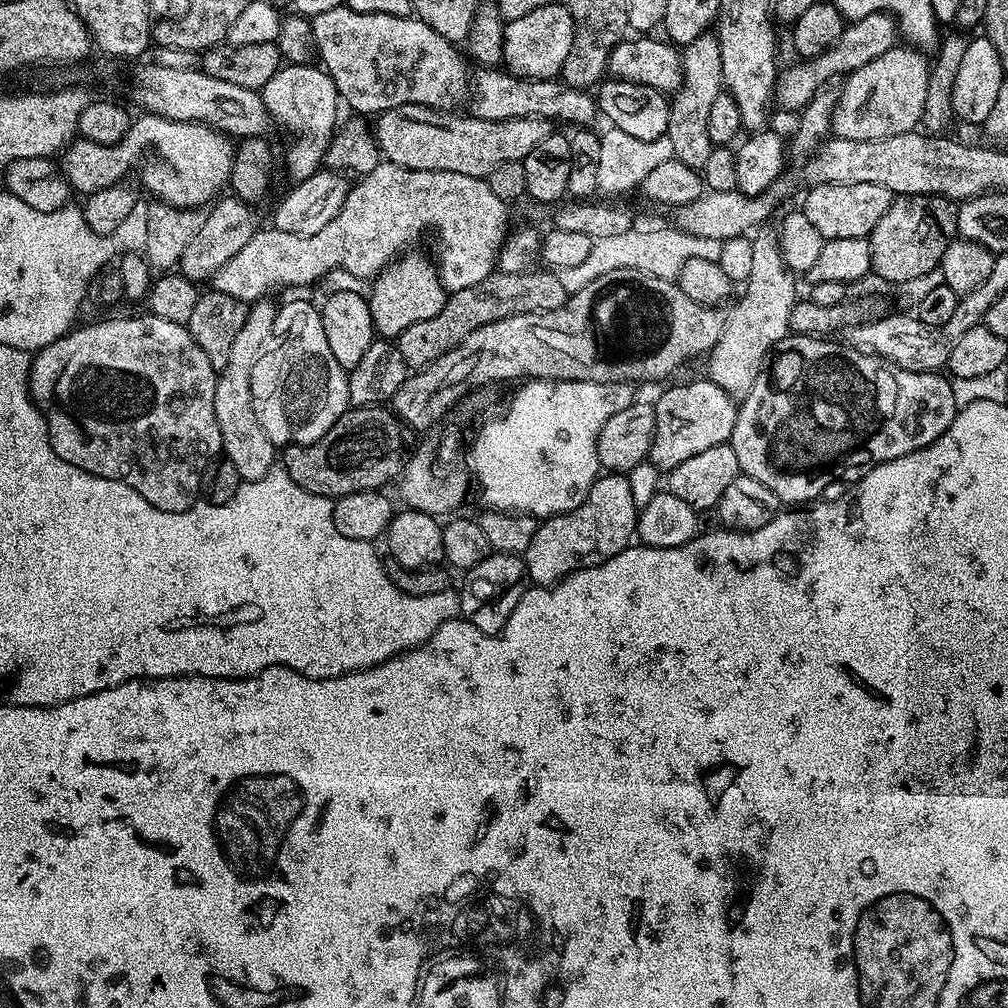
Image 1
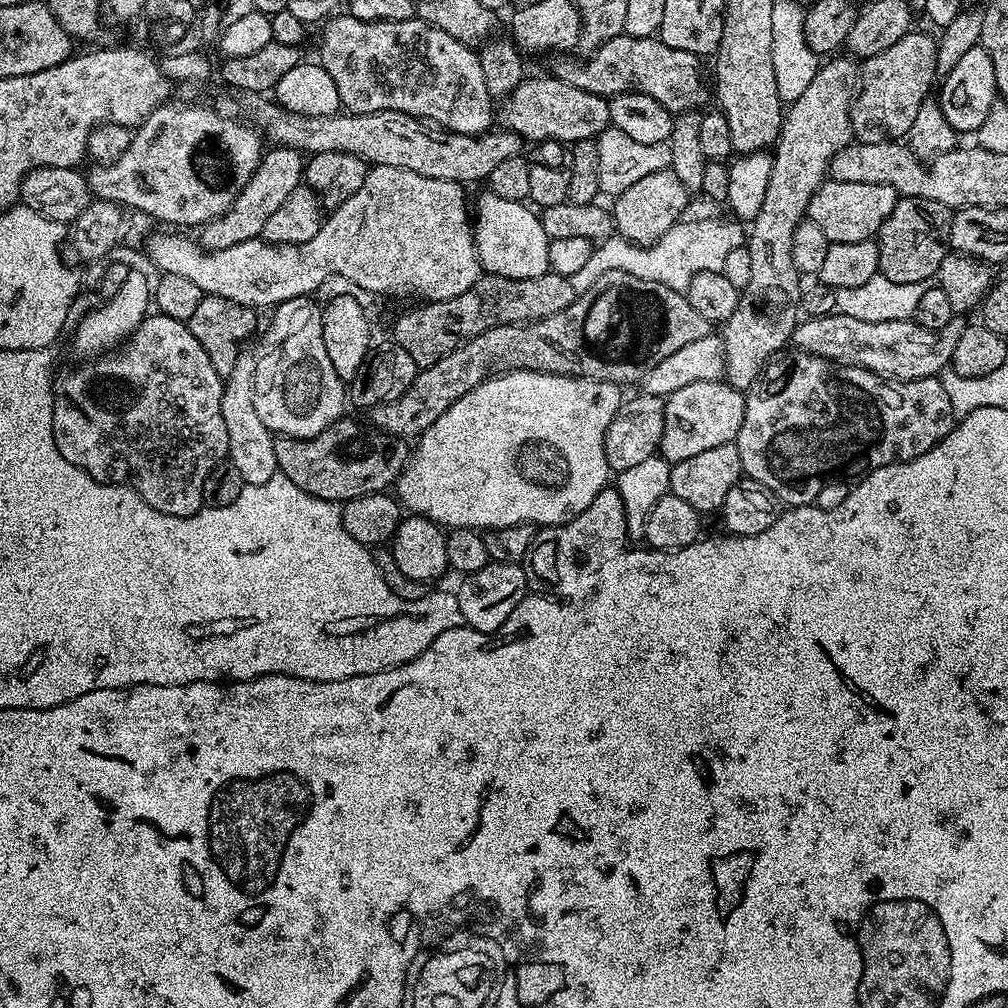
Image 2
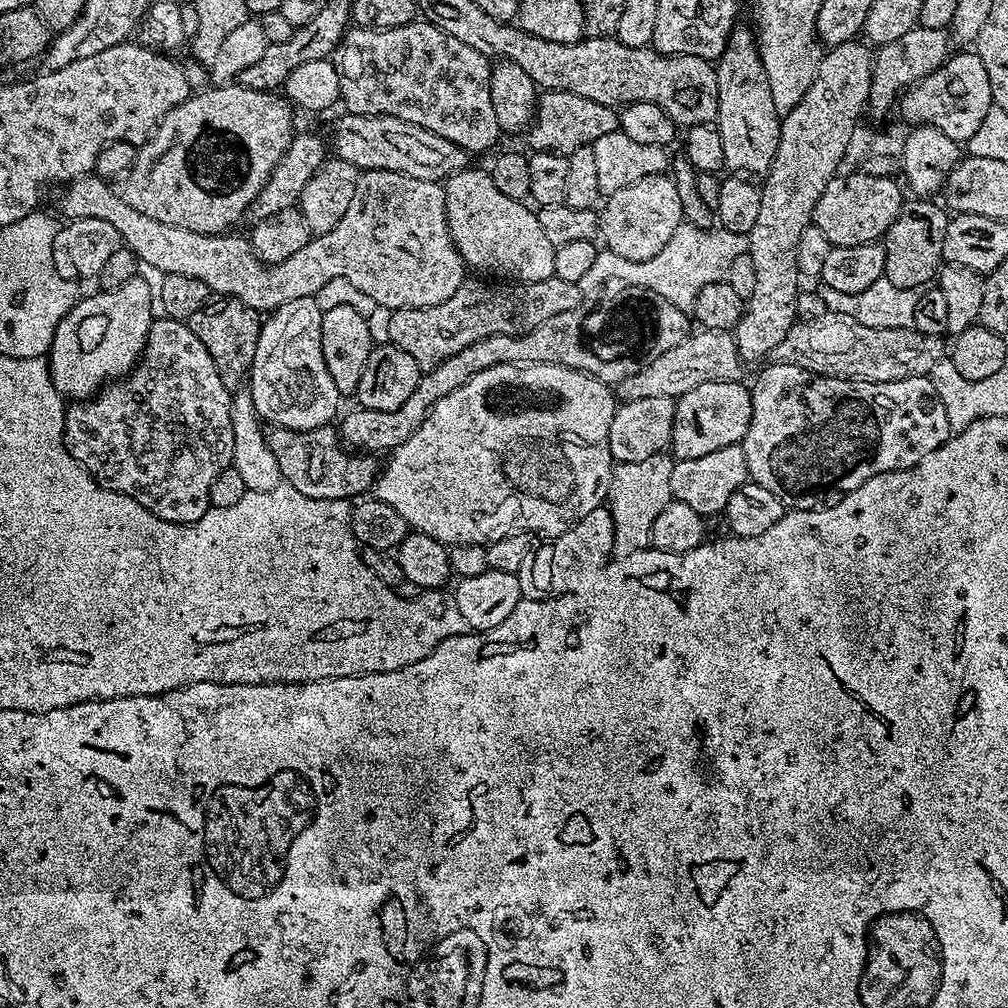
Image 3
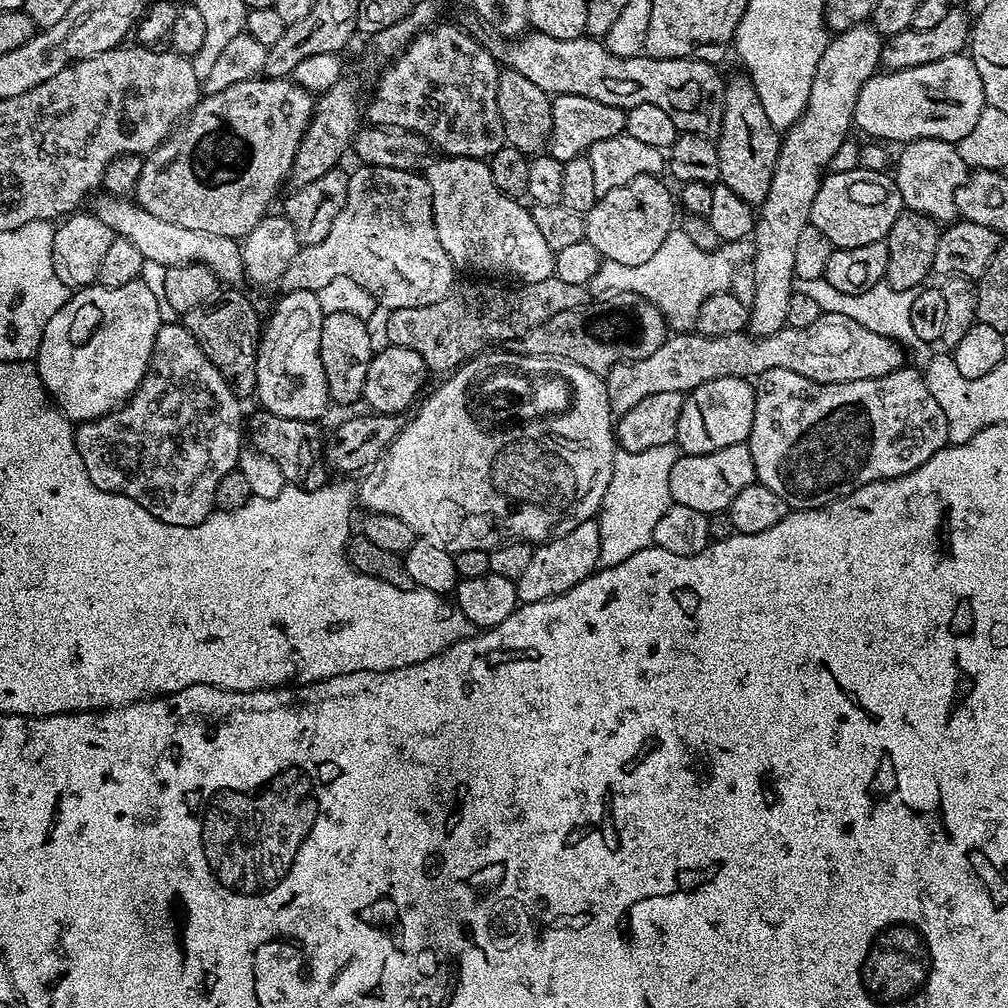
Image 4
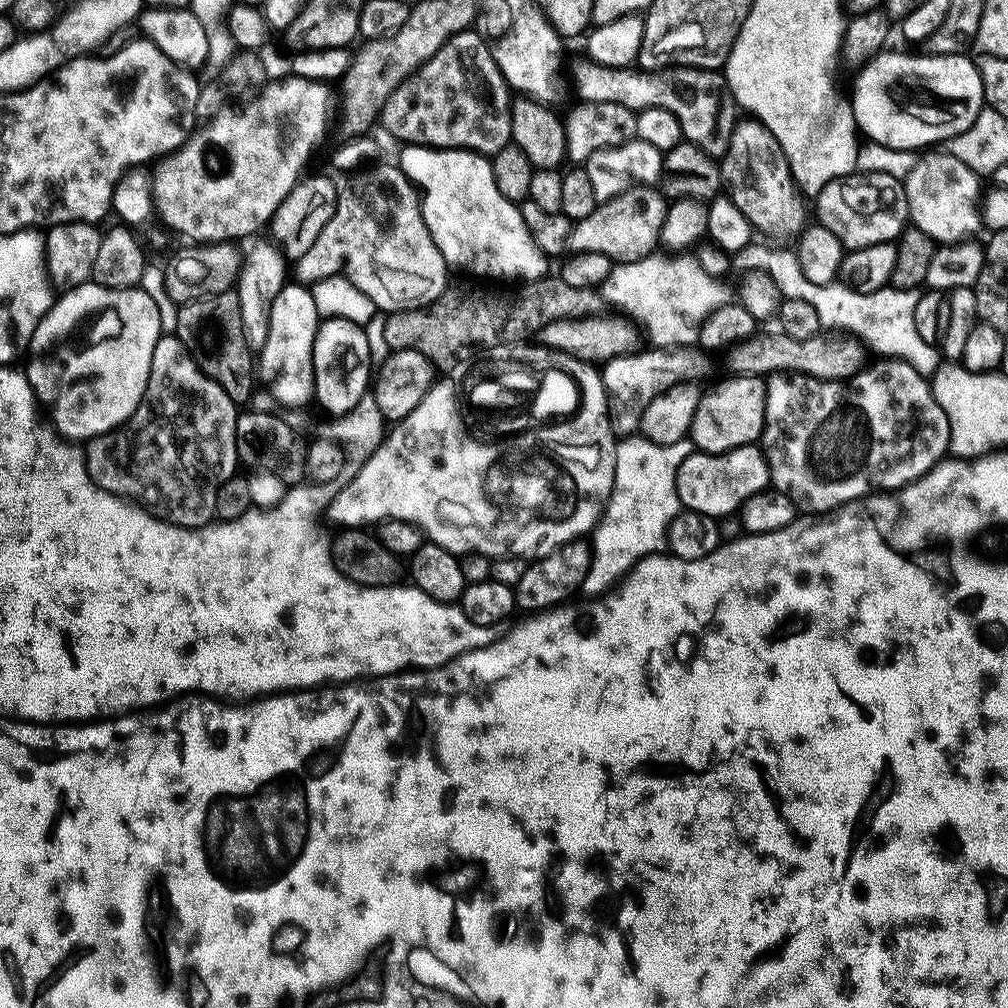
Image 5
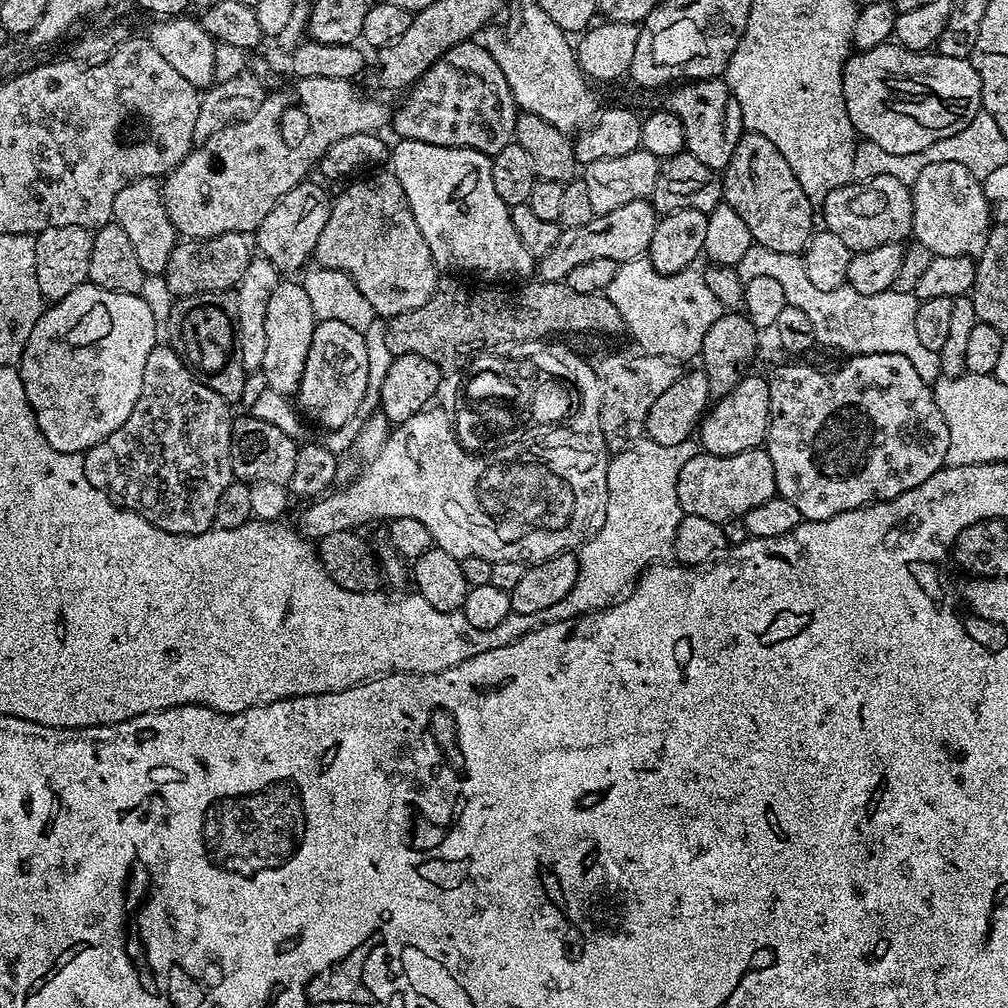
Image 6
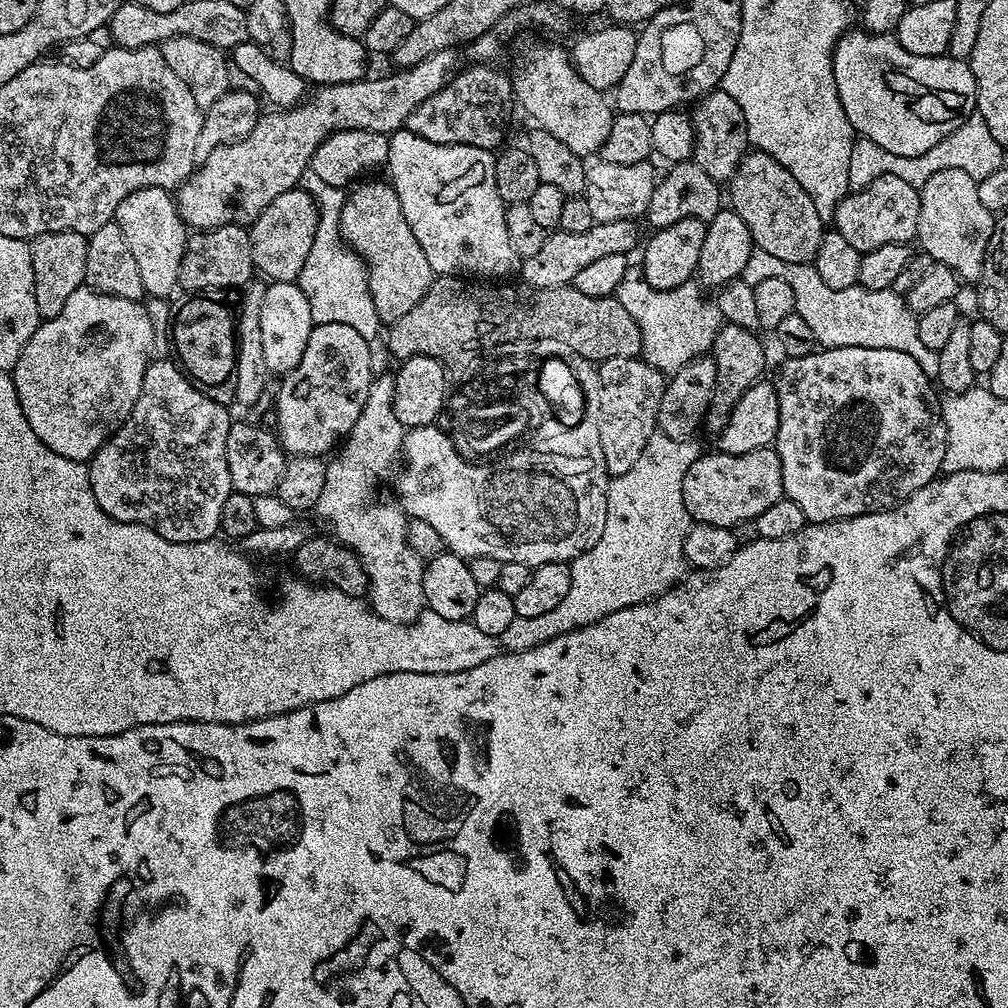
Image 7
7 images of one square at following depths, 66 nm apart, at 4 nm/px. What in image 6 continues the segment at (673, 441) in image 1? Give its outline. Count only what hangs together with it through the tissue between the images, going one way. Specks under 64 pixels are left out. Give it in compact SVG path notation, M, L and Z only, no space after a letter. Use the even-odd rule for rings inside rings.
M745 375L732 392L719 397L704 414L698 429L698 444L709 456L742 454L767 441L770 422L770 386L762 375Z

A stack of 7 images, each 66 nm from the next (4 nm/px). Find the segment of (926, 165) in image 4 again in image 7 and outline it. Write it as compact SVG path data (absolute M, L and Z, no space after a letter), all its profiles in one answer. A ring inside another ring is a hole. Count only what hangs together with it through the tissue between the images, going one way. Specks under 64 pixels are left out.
M940 170L921 185L917 243L935 263L954 269L963 281L975 282L980 277L986 245L993 230L995 215L978 195L978 183L964 170Z

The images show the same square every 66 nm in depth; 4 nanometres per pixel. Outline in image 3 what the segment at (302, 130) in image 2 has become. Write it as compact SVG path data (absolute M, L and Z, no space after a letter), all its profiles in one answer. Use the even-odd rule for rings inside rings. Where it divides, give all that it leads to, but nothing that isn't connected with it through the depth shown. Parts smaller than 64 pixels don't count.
M343 114L336 120L336 133L332 136L332 144L336 147L335 159L350 162L354 167L361 170L390 170L401 172L410 178L419 180L443 181L451 178L458 172L465 171L469 167L469 153L459 148L454 142L418 126L414 122L406 122L402 118L393 116L353 116Z

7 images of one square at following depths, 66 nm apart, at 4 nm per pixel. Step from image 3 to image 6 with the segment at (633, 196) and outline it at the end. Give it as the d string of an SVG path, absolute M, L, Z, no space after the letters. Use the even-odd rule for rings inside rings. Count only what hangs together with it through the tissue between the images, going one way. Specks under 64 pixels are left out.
M651 199L626 202L626 206L618 206L618 210L602 212L592 217L586 226L564 228L558 242L539 259L536 272L539 279L546 281L565 281L570 270L579 263L590 262L591 259L610 258L621 264L643 257L654 238L658 213Z

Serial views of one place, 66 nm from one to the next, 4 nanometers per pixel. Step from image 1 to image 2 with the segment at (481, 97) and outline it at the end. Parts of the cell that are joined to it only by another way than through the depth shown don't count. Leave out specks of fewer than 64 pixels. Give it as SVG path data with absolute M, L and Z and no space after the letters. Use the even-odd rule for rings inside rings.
M551 74L529 75L499 105L498 120L507 131L520 133L525 141L558 140L571 146L579 140L595 140L609 127L610 110L608 100L590 94L590 90L578 90L578 86L570 86Z

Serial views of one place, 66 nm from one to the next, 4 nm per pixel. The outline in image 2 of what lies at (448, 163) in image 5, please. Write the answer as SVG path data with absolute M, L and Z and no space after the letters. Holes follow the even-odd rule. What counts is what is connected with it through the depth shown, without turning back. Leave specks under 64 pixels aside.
M487 190L474 200L474 235L476 253L485 273L502 278L537 278L549 272L548 246L550 239L542 227L539 213L519 200L498 198Z

